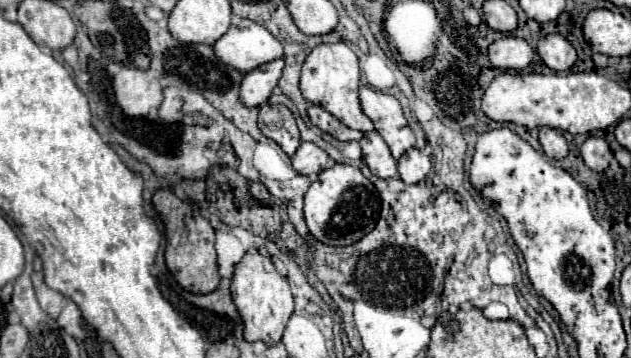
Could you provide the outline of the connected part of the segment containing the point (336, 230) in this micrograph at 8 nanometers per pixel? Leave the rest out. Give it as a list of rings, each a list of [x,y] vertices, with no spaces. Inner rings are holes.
[[[335,164],[323,170],[305,194],[305,222],[309,232],[323,244],[349,246],[369,234],[381,214],[381,198],[375,186],[349,164]]]

